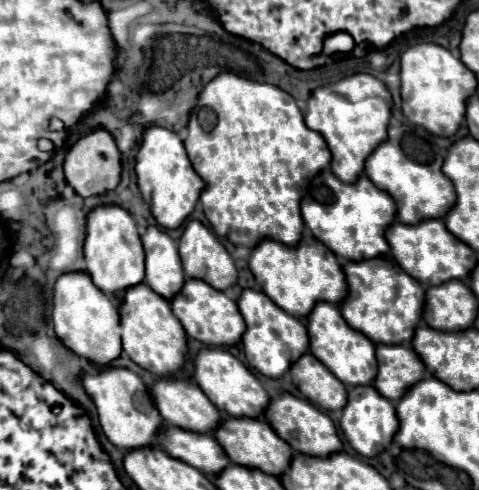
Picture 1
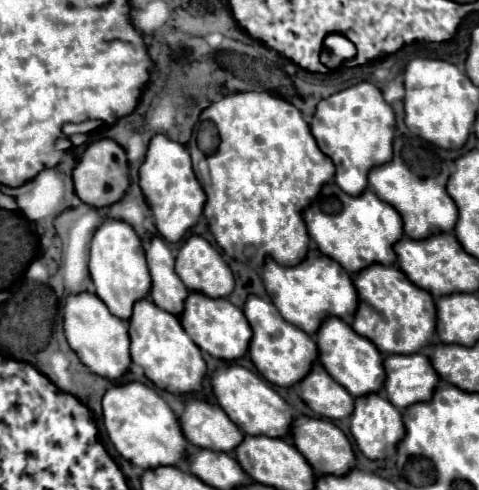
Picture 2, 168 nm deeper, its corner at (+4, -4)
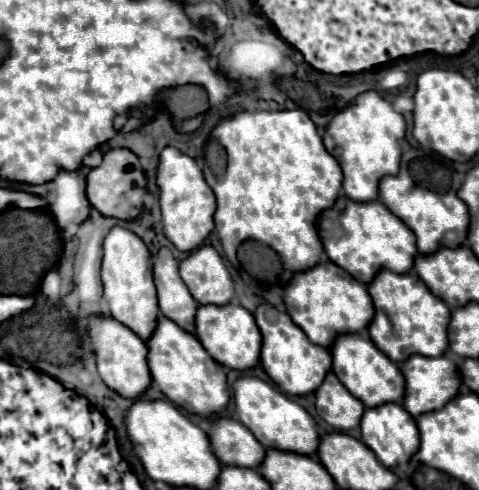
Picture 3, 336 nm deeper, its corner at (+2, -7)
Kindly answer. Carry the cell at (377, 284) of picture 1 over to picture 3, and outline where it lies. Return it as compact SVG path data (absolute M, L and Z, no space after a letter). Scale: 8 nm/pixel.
M382 270L368 284L368 294L374 302L374 318L368 326L368 336L390 360L404 362L412 354L444 354L444 350L448 348L446 328L450 322L450 310L426 288L426 284L414 272L394 274Z

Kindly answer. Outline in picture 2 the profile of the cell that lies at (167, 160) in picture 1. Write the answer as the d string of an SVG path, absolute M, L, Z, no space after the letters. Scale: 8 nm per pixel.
M156 135L150 141L146 161L140 167L140 187L154 213L158 233L166 241L178 243L198 223L206 203L206 193L192 171L190 153L184 145L170 141L164 135Z

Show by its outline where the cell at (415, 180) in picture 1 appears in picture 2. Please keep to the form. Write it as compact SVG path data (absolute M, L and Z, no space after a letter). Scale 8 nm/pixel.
M400 143L396 145L394 151L394 159L390 163L384 163L380 167L374 167L368 175L370 181L370 189L382 199L388 201L402 217L404 221L404 233L410 239L426 239L430 235L438 235L438 233L450 233L456 225L458 219L458 209L456 203L452 201L452 197L448 197L446 191L446 181L448 181L448 173L450 171L442 171L438 177L428 177L428 179L420 179L418 175L414 175L402 161L400 157Z

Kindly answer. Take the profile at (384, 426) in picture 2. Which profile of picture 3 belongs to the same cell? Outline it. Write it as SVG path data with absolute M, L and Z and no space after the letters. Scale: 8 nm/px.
M388 402L376 408L366 408L362 422L362 442L376 454L376 458L386 466L394 468L410 460L410 456L418 450L418 428L414 418L404 410L404 406L396 402Z

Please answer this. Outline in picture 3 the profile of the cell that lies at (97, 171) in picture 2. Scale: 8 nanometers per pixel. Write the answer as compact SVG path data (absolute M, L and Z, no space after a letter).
M112 148L104 154L102 164L92 168L86 176L86 196L90 204L104 216L114 216L122 220L134 220L142 210L142 198L146 194L144 170L138 162L138 156L126 148Z

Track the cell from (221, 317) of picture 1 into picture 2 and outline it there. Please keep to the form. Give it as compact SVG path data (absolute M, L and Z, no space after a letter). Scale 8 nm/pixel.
M202 293L188 295L184 313L180 315L180 323L202 351L224 361L236 361L244 357L252 339L252 329L240 307L232 305L228 299L210 299L210 297L204 297Z

